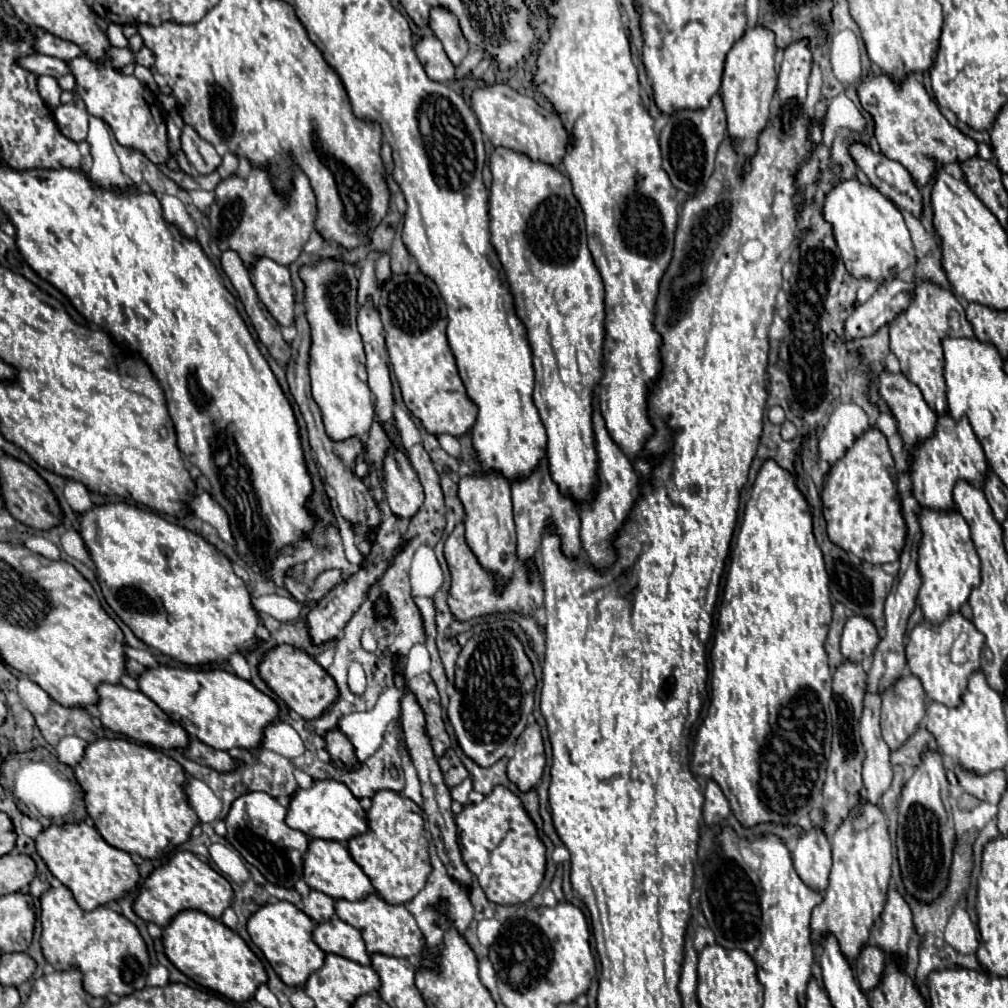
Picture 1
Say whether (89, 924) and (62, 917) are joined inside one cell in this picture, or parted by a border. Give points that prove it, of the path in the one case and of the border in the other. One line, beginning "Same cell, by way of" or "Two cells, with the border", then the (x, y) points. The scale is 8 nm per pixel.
Same cell, by way of (75, 919)

